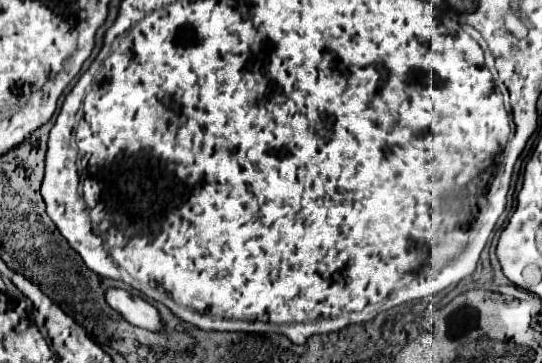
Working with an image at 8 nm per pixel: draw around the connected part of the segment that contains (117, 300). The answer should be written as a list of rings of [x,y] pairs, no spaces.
[[[111,288],[107,292],[107,302],[113,310],[117,310],[129,324],[149,330],[149,332],[163,332],[163,322],[155,306],[145,302],[139,296],[131,296],[125,290]]]

